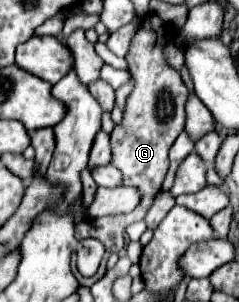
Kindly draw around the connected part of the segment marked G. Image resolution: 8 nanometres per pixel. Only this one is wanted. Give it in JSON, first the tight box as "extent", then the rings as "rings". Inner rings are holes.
{"extent":[72,16,188,286],"rings":[[[148,16],[138,34],[134,36],[134,46],[130,46],[128,52],[128,66],[130,72],[136,80],[136,86],[132,94],[126,98],[122,122],[114,126],[110,134],[110,146],[112,146],[112,160],[110,164],[116,166],[122,172],[122,186],[134,186],[140,190],[140,204],[130,212],[130,214],[120,214],[120,216],[104,216],[104,218],[88,218],[76,222],[76,238],[96,238],[106,246],[104,260],[100,264],[100,270],[92,278],[84,278],[78,268],[76,268],[76,254],[72,256],[72,272],[80,286],[92,286],[106,274],[106,260],[110,254],[120,252],[124,248],[124,230],[128,224],[138,222],[144,218],[146,210],[150,208],[150,202],[154,194],[162,186],[162,178],[166,176],[168,170],[168,150],[178,138],[178,134],[184,128],[186,112],[184,104],[188,98],[188,88],[184,86],[180,74],[172,70],[166,60],[164,60],[164,46],[168,40],[172,40],[174,30],[170,24],[160,20],[158,16]]]}

